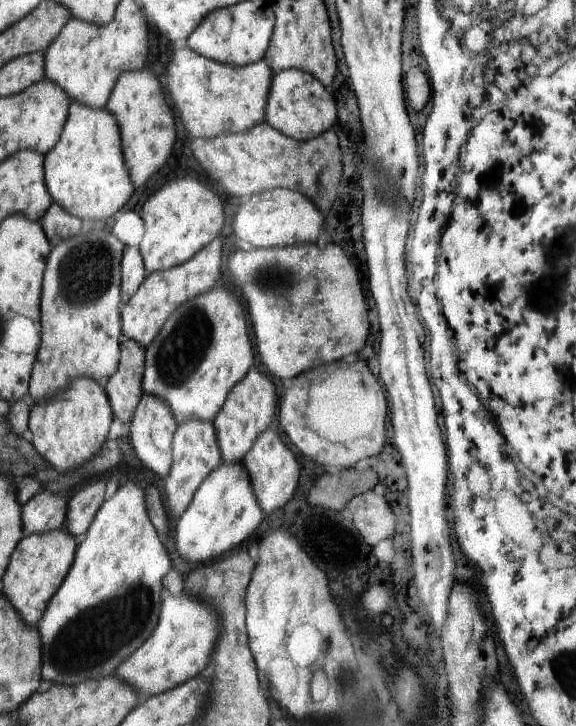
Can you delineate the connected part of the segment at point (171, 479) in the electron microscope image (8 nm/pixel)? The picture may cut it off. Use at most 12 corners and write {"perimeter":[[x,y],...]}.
{"perimeter":[[213,423],[178,424],[164,490],[176,522],[222,464]]}

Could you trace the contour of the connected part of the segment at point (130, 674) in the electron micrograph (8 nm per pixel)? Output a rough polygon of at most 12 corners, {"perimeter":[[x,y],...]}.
{"perimeter":[[163,590],[152,636],[116,677],[141,699],[194,678],[219,615]]}

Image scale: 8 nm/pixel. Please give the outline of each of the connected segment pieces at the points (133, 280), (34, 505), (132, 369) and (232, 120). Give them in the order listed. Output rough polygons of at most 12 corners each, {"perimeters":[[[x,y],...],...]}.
{"perimeters":[[[125,247],[121,299],[125,304],[147,277],[138,247]],[[41,490],[22,506],[24,536],[64,527],[66,498]],[[121,343],[103,382],[113,418],[128,426],[144,394],[145,350]],[[184,43],[166,70],[190,136],[264,121],[274,74],[206,60]]]}

